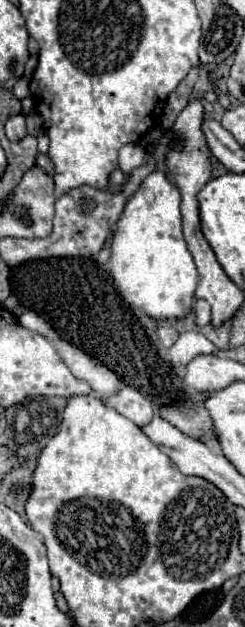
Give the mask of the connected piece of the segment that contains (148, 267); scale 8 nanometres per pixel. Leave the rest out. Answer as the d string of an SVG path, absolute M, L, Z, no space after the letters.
M153 171L135 191L135 195L127 201L123 215L117 221L117 229L111 239L111 275L115 281L115 287L123 295L123 299L133 309L143 309L149 317L155 319L179 319L191 313L193 305L193 293L197 289L199 277L195 263L191 259L191 253L187 251L183 233L181 233L181 193L179 189L169 181L167 173Z

